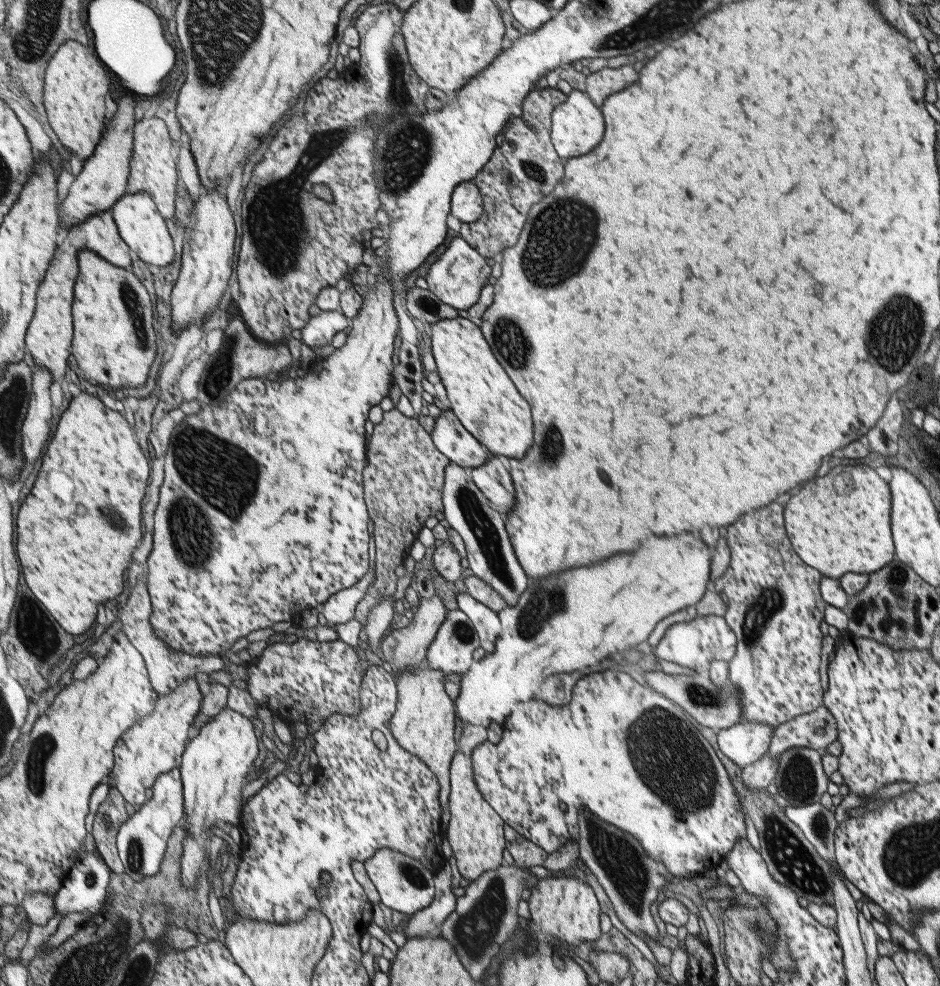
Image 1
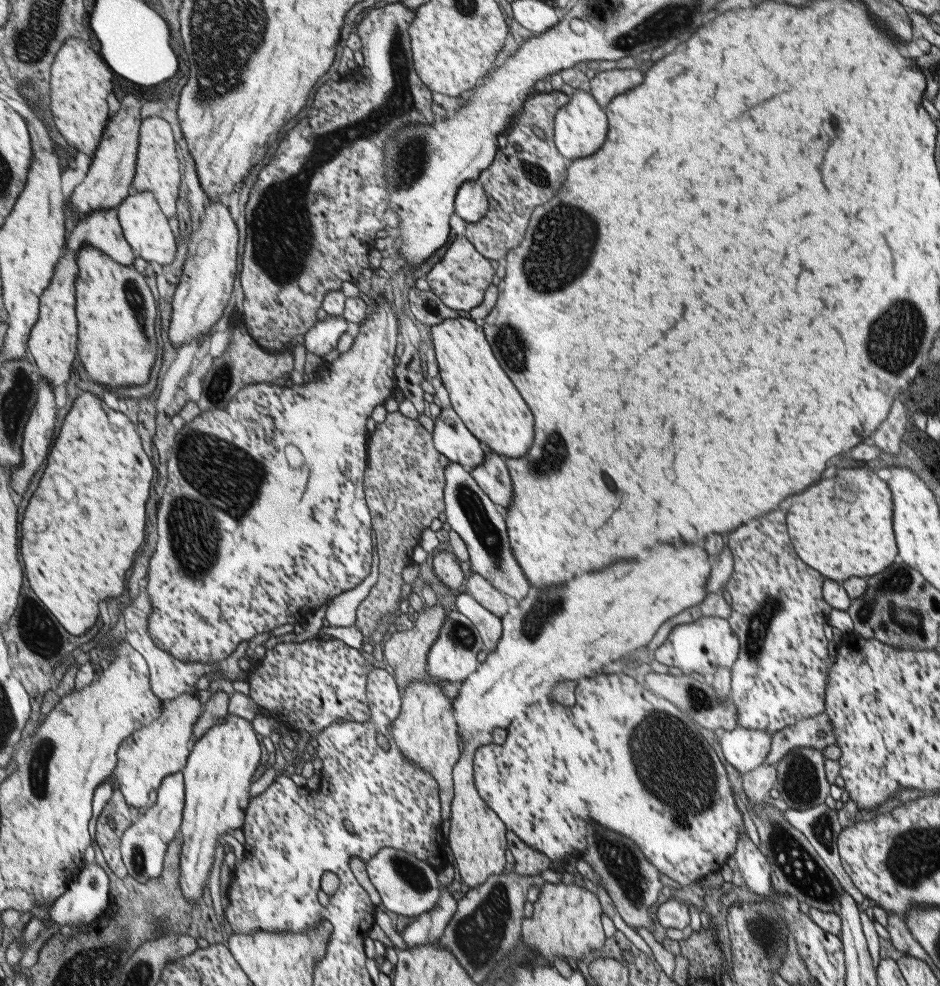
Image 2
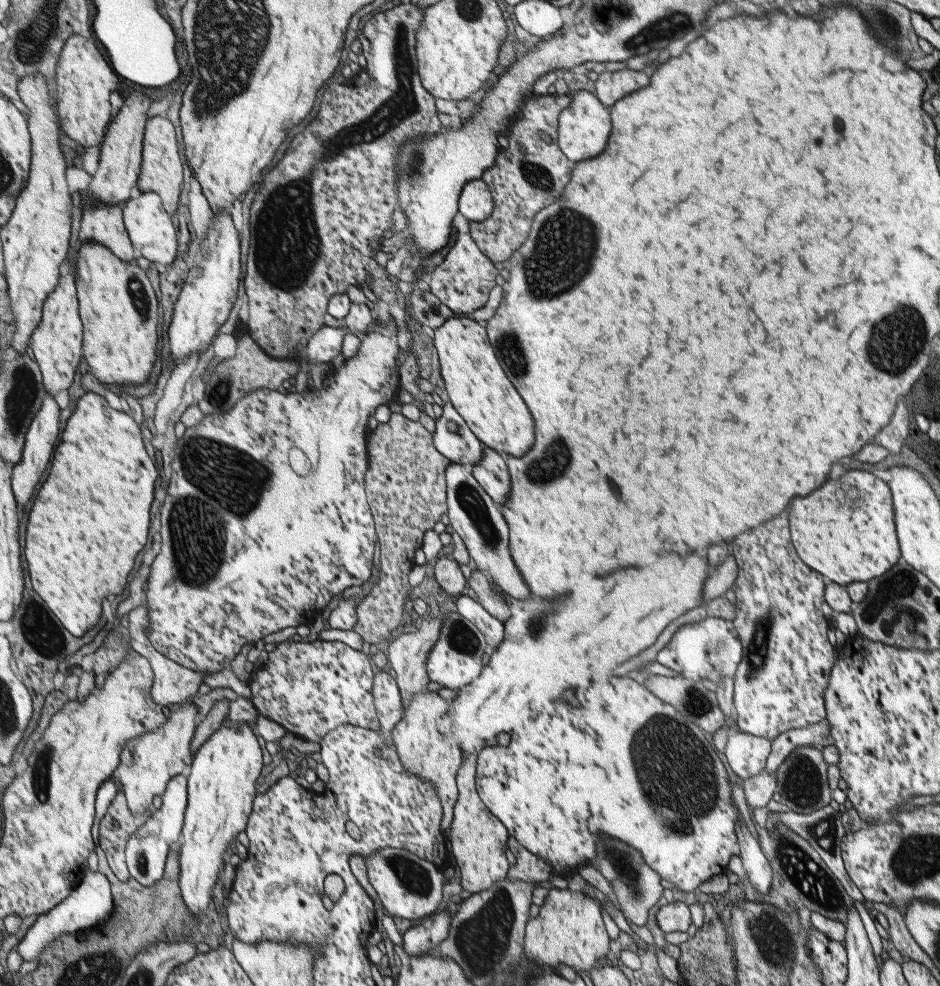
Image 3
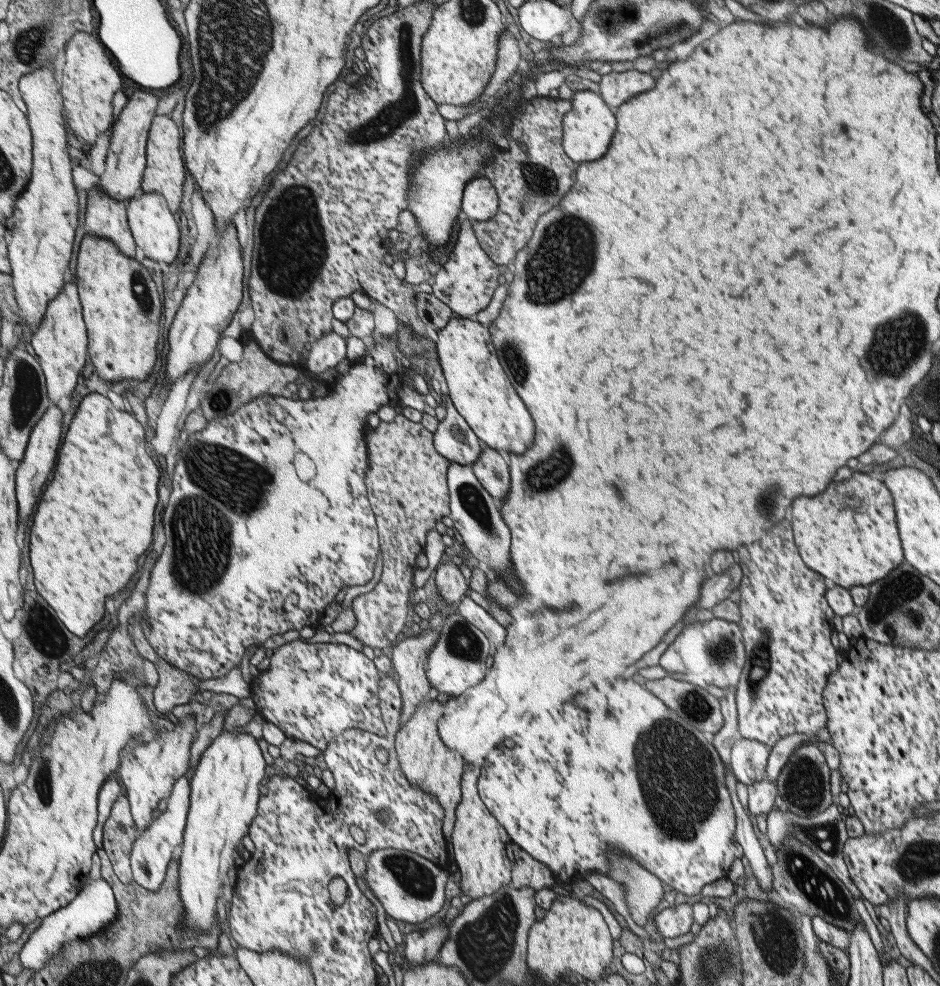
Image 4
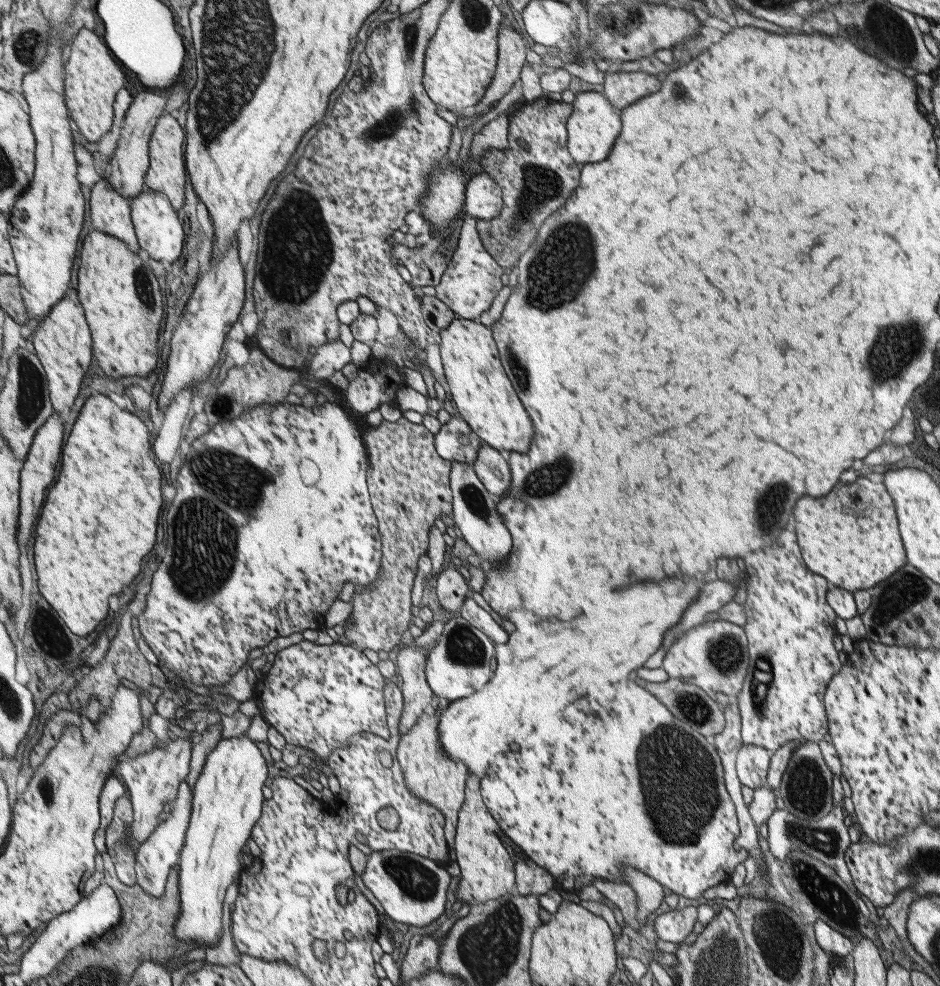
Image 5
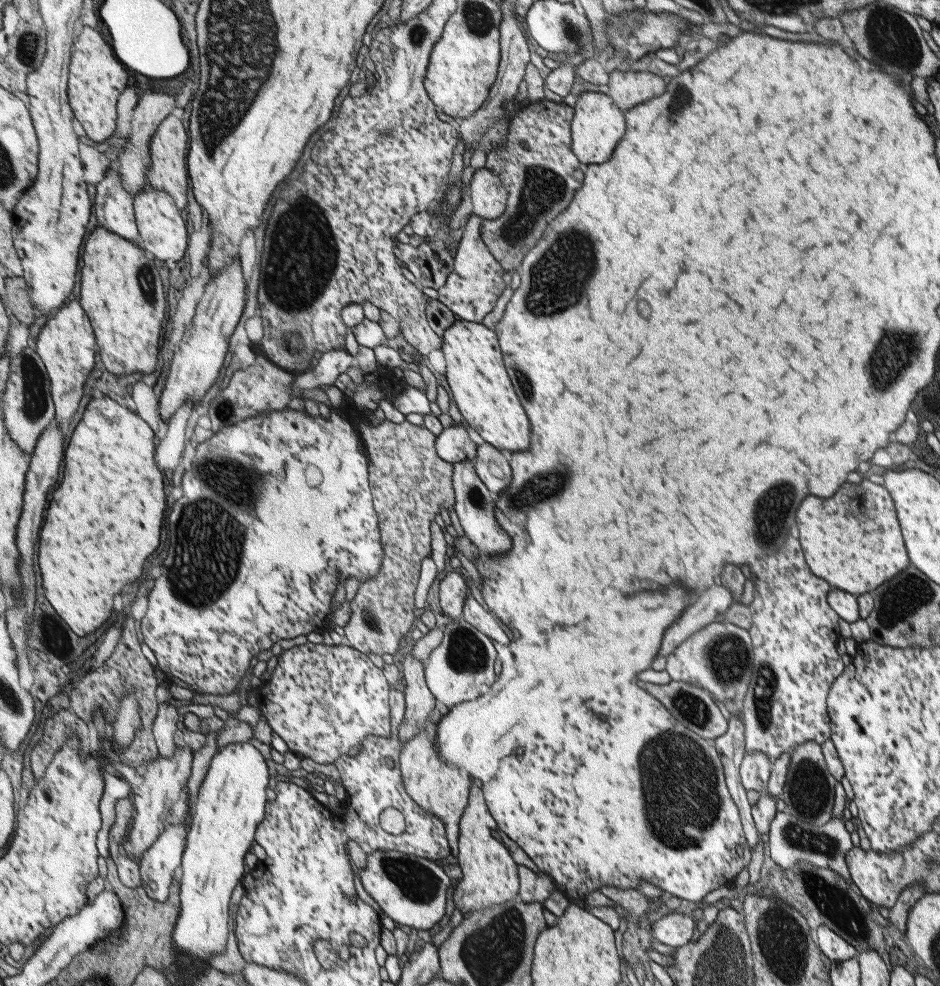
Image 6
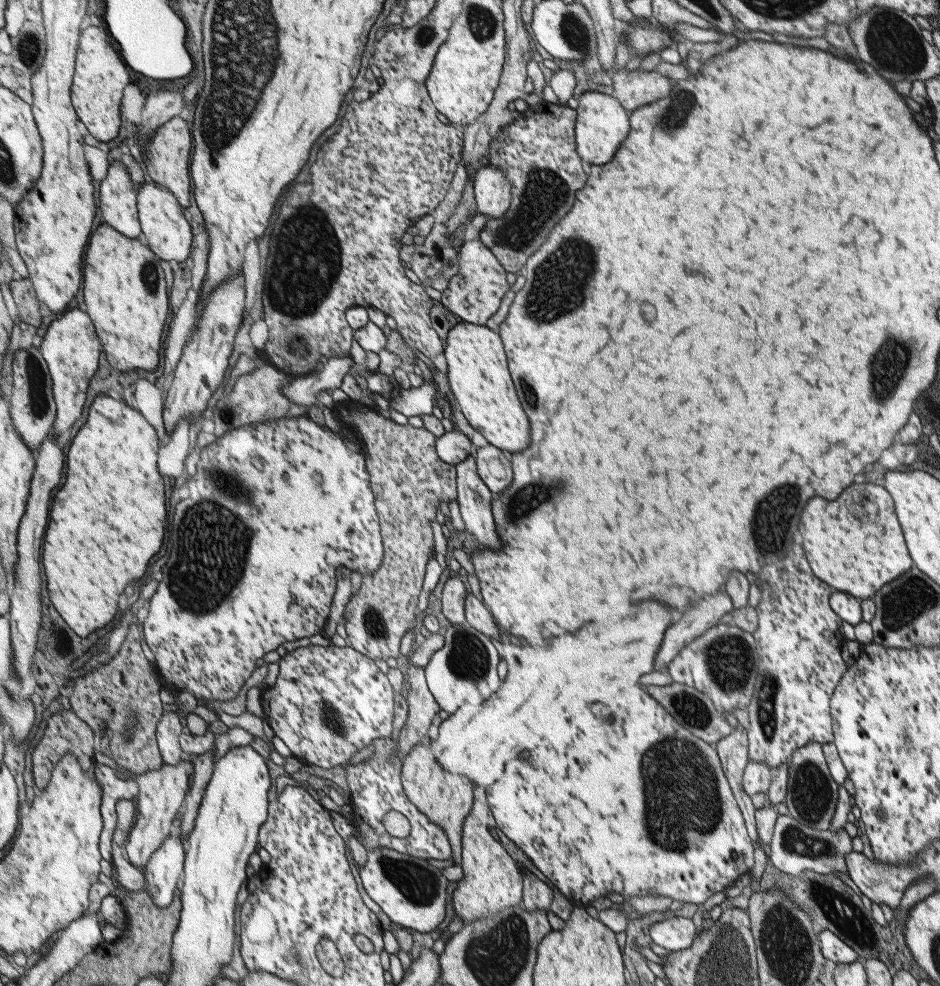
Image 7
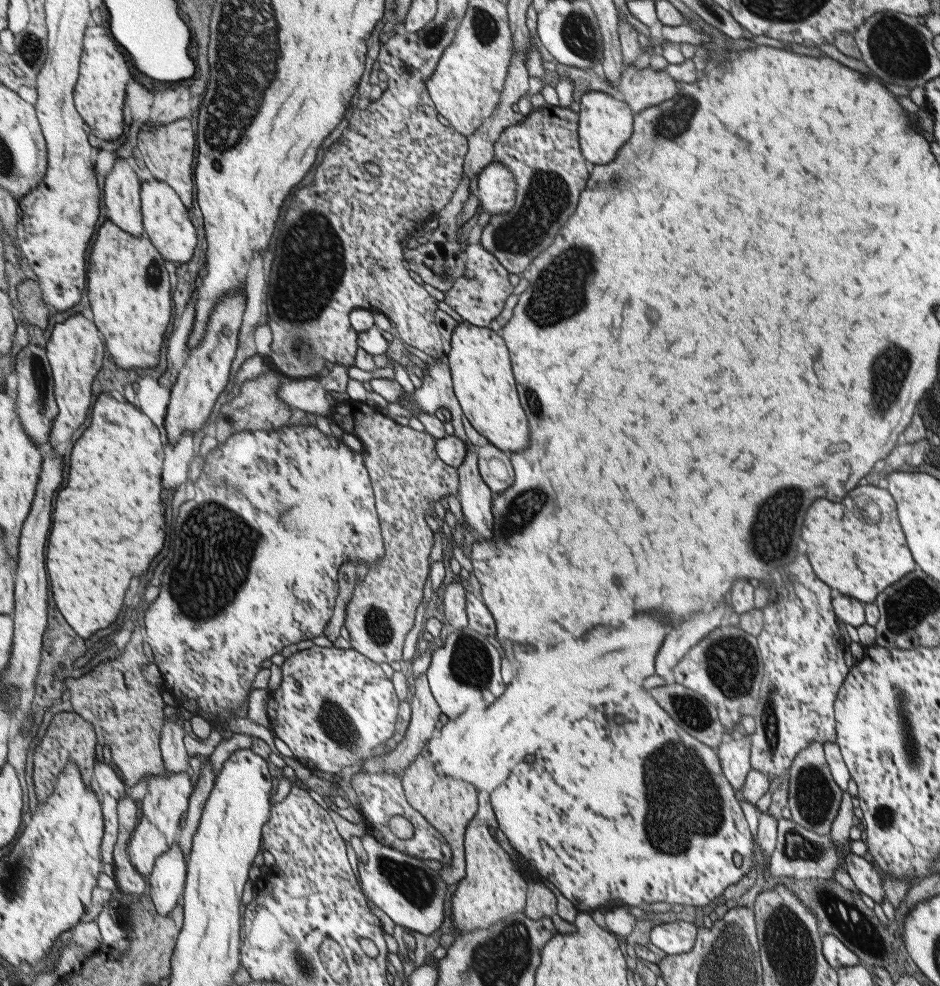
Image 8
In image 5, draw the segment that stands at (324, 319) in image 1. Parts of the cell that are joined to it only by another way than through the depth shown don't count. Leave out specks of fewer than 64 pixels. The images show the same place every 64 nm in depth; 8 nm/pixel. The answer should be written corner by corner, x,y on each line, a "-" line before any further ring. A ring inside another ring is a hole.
332,340
316,349
315,355
311,356
311,362
308,373
319,380
331,378
337,370
343,370
345,364
350,362
349,349
340,340

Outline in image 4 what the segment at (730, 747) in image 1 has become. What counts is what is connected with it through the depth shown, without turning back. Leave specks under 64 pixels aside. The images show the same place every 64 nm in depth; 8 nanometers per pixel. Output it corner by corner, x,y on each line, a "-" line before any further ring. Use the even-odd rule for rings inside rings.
740,737
733,744
729,768
741,784
753,784
766,778
766,761
770,747
756,740

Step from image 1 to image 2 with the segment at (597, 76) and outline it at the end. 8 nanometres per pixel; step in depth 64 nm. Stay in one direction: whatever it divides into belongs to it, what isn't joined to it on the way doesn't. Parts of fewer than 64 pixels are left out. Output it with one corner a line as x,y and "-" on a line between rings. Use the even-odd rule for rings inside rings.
638,68
611,69
589,74
589,93
601,107
607,106
617,95
632,90
643,82

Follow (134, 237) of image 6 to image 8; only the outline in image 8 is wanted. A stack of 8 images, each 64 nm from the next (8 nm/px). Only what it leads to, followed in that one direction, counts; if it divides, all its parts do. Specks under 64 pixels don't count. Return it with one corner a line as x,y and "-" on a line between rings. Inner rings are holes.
118,158
114,169
108,174
105,204
107,219
115,221
135,236
147,234
141,202
141,180
125,158

